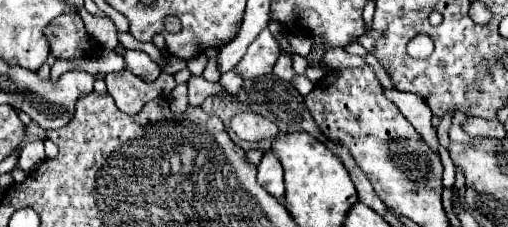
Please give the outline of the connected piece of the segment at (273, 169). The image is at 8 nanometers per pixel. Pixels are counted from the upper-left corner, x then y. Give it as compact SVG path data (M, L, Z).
M264 151L264 157L258 165L258 183L278 201L284 197L284 171L282 163L272 151Z

